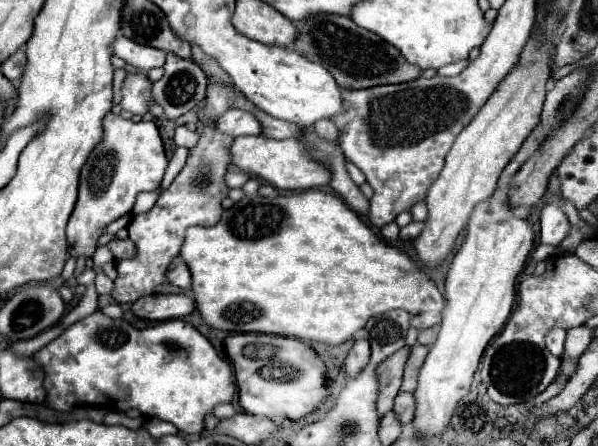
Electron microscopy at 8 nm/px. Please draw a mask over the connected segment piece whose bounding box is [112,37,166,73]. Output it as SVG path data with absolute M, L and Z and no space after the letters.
M118 37L112 45L114 49L114 55L124 59L126 63L134 65L136 69L140 71L148 71L152 67L164 67L164 61L166 61L166 53L162 53L160 49L154 49L154 47L146 47L146 45L140 45L140 43L134 43L126 37Z

